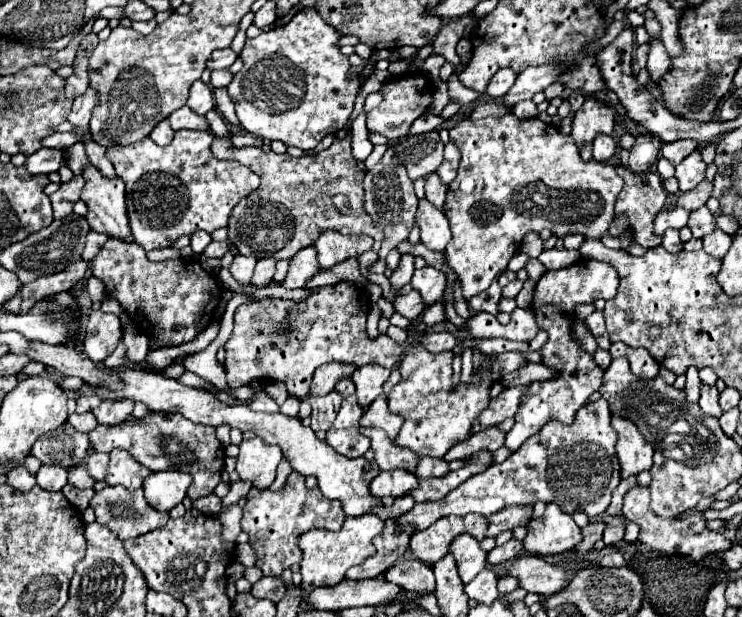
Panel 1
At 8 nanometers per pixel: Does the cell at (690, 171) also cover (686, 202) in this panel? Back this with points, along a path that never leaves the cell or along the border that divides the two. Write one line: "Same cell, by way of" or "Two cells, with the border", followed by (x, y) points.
Two cells, with the border (679, 193), (689, 192), (690, 190), (693, 190), (696, 186), (698, 186), (698, 184), (701, 184), (705, 180)

